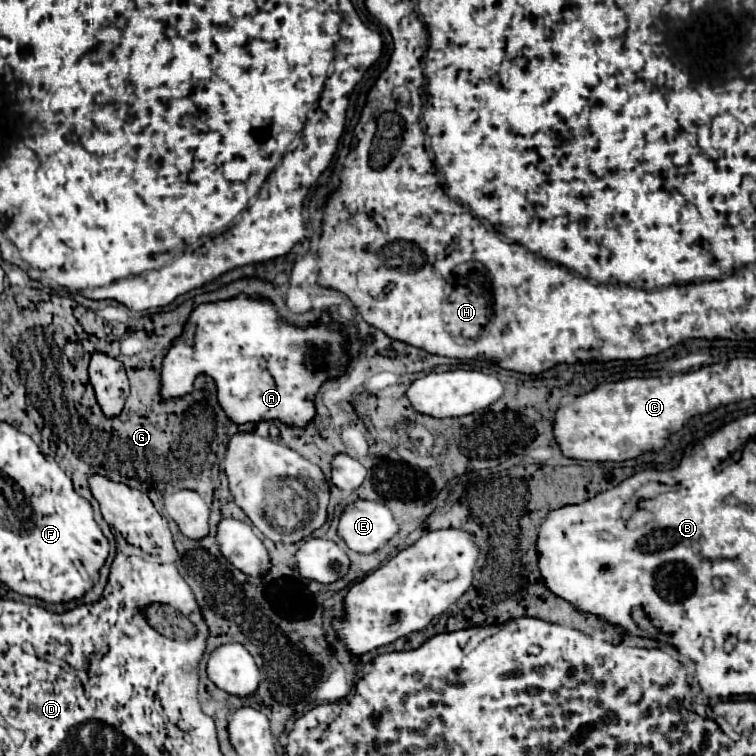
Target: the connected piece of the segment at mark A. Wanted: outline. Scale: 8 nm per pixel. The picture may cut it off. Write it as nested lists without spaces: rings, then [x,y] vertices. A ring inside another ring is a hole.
[[[237,294],[229,300],[199,304],[191,310],[181,336],[177,336],[171,342],[167,354],[163,356],[159,396],[163,400],[183,398],[195,390],[193,388],[195,378],[205,374],[205,376],[213,378],[213,382],[217,386],[217,402],[219,402],[219,406],[223,406],[227,418],[231,418],[231,422],[247,424],[247,422],[255,422],[255,420],[279,420],[287,426],[303,428],[303,426],[311,424],[315,418],[313,400],[315,400],[317,390],[327,382],[325,374],[331,370],[331,364],[335,362],[335,358],[343,356],[341,340],[335,336],[335,332],[339,328],[341,328],[341,324],[333,322],[329,312],[323,312],[315,324],[311,324],[307,328],[299,328],[299,326],[283,320],[277,312],[277,306],[269,298],[261,298],[261,296]],[[309,348],[313,348],[313,364],[315,362],[323,362],[323,364],[315,364],[313,368],[307,366]]]

